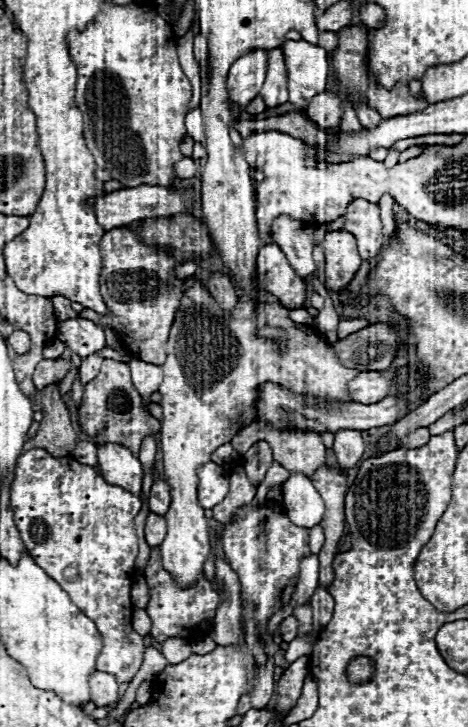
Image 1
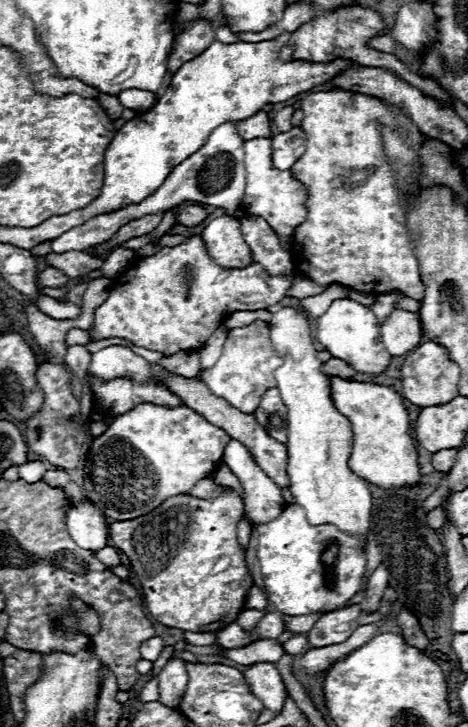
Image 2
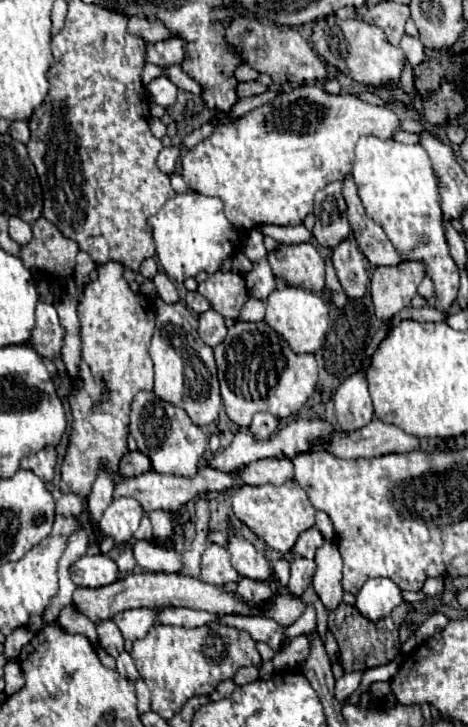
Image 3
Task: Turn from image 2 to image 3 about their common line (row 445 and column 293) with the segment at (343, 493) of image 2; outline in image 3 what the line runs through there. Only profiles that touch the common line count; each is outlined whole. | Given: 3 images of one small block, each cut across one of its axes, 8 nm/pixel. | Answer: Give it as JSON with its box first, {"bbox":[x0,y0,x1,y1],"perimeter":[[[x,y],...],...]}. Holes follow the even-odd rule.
{"bbox":[266,286,330,354],"perimeter":[[[284,286],[274,290],[266,302],[266,324],[274,328],[296,354],[316,352],[324,343],[330,330],[329,309],[320,294],[314,294],[306,288]]]}

